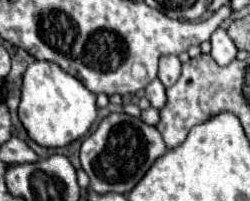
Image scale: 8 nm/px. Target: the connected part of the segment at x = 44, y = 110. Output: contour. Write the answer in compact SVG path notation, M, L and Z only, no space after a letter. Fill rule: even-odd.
M34 61L22 77L22 95L18 117L28 131L28 137L42 147L64 147L86 135L96 121L96 95L88 91L78 79L64 73L56 63Z

